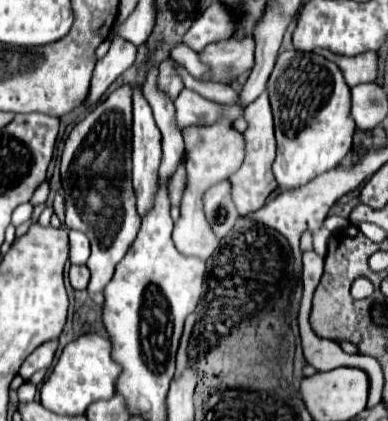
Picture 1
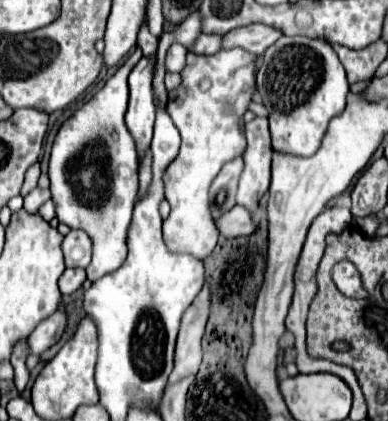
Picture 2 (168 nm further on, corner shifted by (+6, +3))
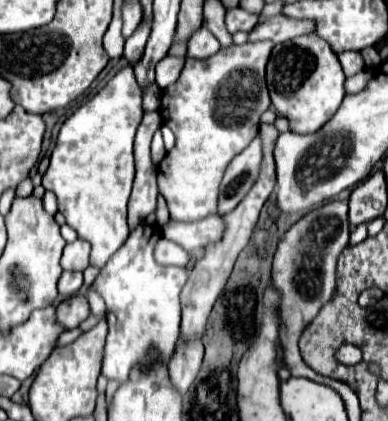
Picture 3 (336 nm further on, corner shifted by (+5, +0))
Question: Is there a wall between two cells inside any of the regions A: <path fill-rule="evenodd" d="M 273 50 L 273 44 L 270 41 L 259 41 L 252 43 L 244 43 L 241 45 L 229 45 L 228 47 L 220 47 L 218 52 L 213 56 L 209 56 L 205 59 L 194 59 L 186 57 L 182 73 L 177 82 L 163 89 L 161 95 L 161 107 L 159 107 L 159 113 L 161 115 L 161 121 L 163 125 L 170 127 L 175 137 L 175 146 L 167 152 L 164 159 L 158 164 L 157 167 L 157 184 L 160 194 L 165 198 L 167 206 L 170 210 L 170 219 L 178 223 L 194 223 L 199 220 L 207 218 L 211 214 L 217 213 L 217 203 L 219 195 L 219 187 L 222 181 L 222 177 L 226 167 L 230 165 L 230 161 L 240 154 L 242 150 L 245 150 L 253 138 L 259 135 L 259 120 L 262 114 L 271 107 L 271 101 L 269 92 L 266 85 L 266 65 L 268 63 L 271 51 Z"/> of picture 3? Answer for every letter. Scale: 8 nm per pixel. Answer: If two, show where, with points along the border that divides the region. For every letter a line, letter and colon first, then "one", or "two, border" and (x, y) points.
A: one

